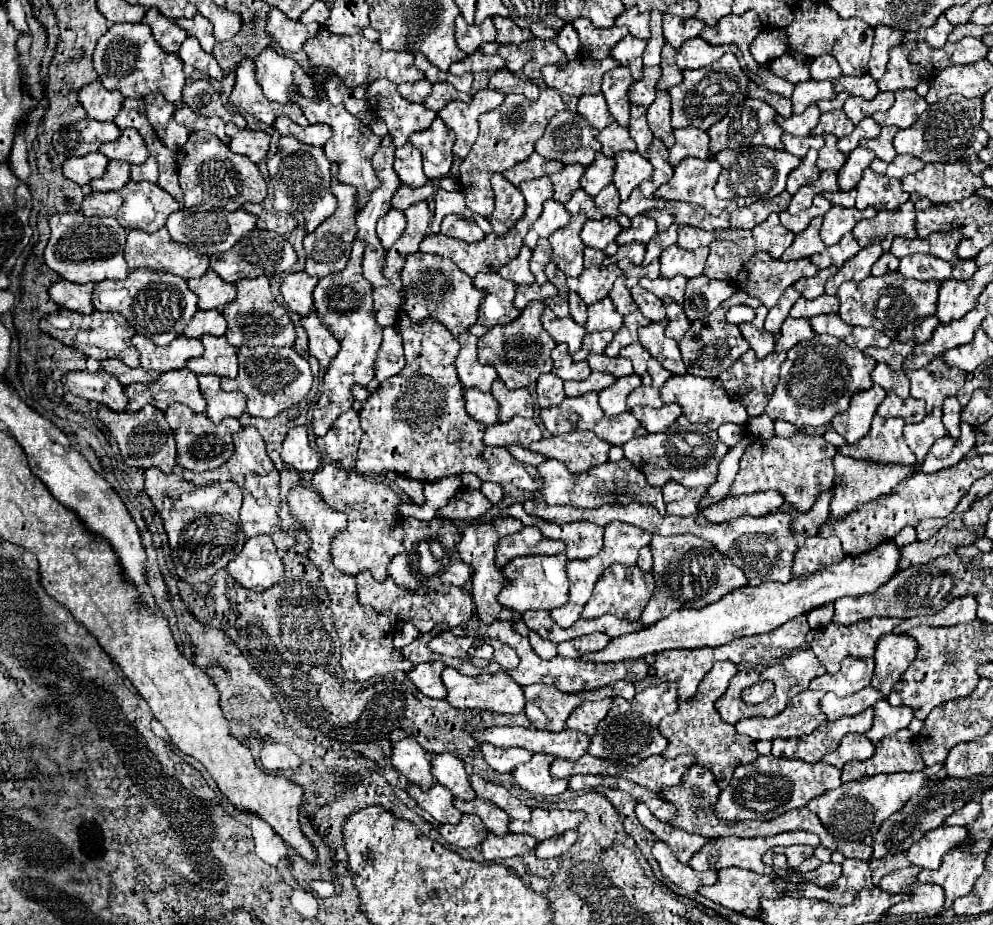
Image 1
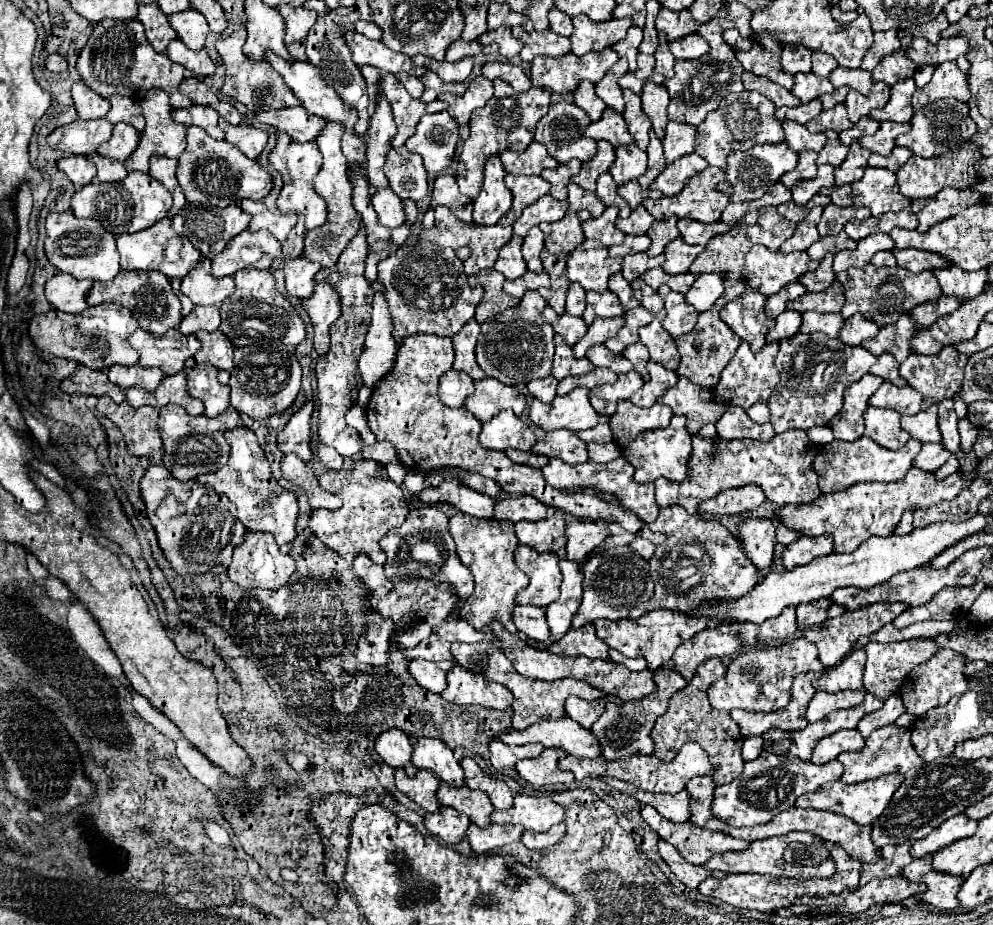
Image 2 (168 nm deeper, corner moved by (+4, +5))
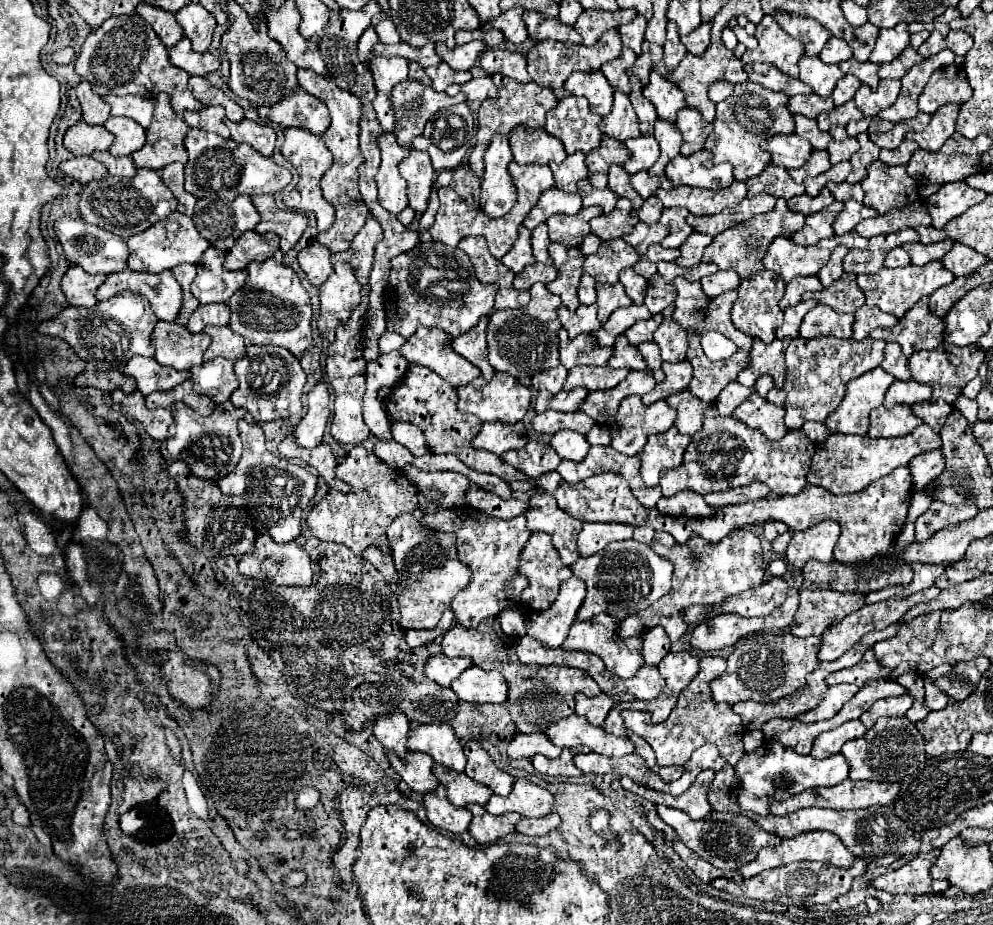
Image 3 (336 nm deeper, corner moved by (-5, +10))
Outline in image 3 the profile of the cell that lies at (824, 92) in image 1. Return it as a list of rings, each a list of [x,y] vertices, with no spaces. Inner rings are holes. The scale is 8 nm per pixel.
[[[807,56],[801,58],[799,70],[801,70],[799,80],[809,84],[813,92],[819,96],[831,96],[835,84],[845,76],[841,74],[839,66],[829,66],[823,64],[819,58],[807,58]]]

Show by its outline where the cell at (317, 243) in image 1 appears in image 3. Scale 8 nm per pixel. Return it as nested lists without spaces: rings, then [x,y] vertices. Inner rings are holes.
[[[297,70],[297,78],[299,78],[299,86],[303,90],[307,90],[309,94],[317,96],[321,102],[325,102],[325,106],[329,108],[329,114],[331,114],[331,126],[323,132],[321,138],[325,140],[327,148],[333,154],[333,166],[323,174],[321,190],[323,190],[325,200],[335,206],[335,224],[329,230],[319,232],[317,242],[327,246],[333,254],[337,254],[351,246],[353,236],[363,228],[363,224],[369,216],[369,208],[365,206],[365,202],[359,194],[359,186],[357,186],[357,166],[363,162],[361,152],[359,152],[359,142],[357,142],[359,120],[361,120],[361,102],[357,96],[349,94],[347,90],[337,88],[331,78],[313,74],[313,70]]]

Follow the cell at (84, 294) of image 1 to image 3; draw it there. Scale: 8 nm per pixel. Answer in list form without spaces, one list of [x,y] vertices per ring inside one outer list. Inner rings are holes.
[[[71,266],[63,280],[61,280],[61,290],[71,306],[93,306],[95,300],[95,290],[103,284],[105,276],[103,274],[89,274],[81,270],[81,266]]]

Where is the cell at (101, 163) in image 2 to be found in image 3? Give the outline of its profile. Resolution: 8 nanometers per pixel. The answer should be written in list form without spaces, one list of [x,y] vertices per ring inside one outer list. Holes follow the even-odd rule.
[[[97,152],[97,154],[91,154],[95,160],[103,162],[109,170],[109,174],[113,176],[123,176],[123,178],[133,178],[133,174],[137,172],[137,168],[133,166],[133,160],[131,156],[121,156],[121,158],[115,158],[111,156],[109,152]]]

